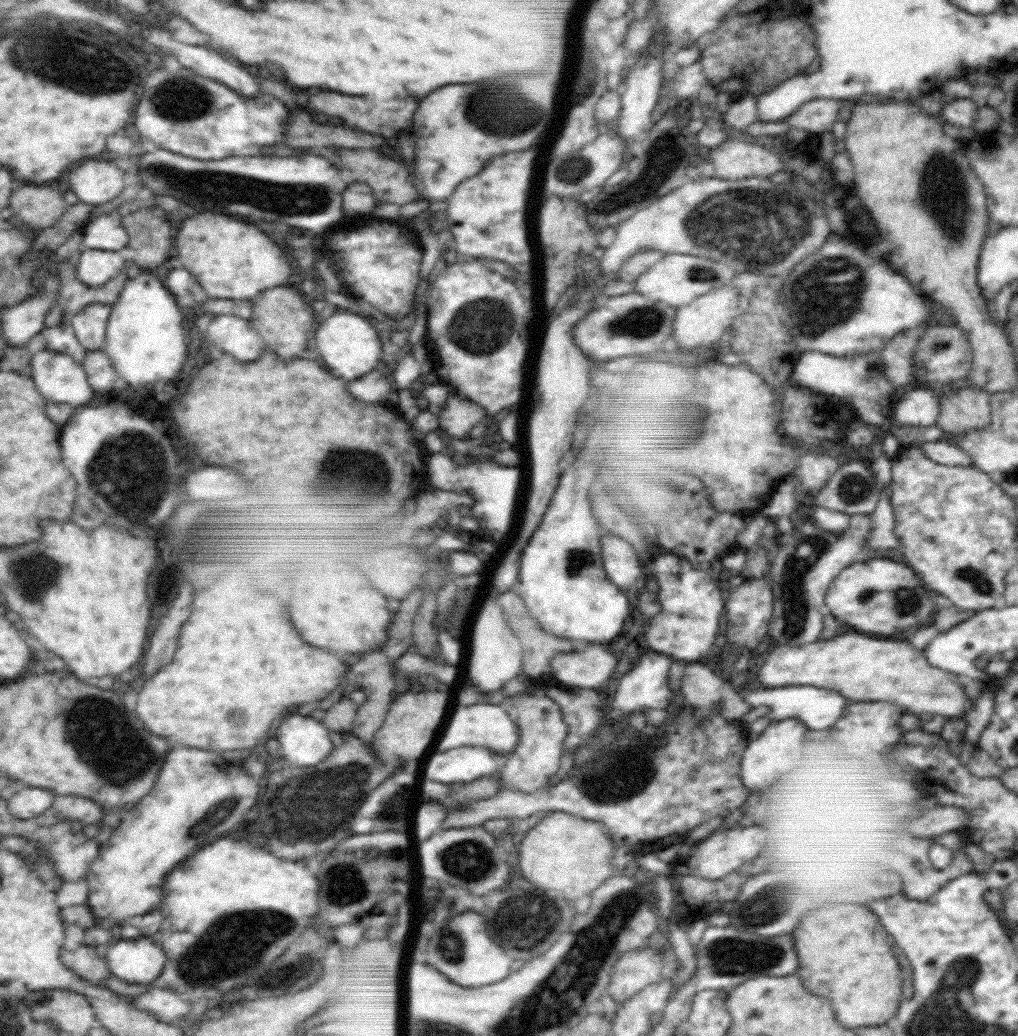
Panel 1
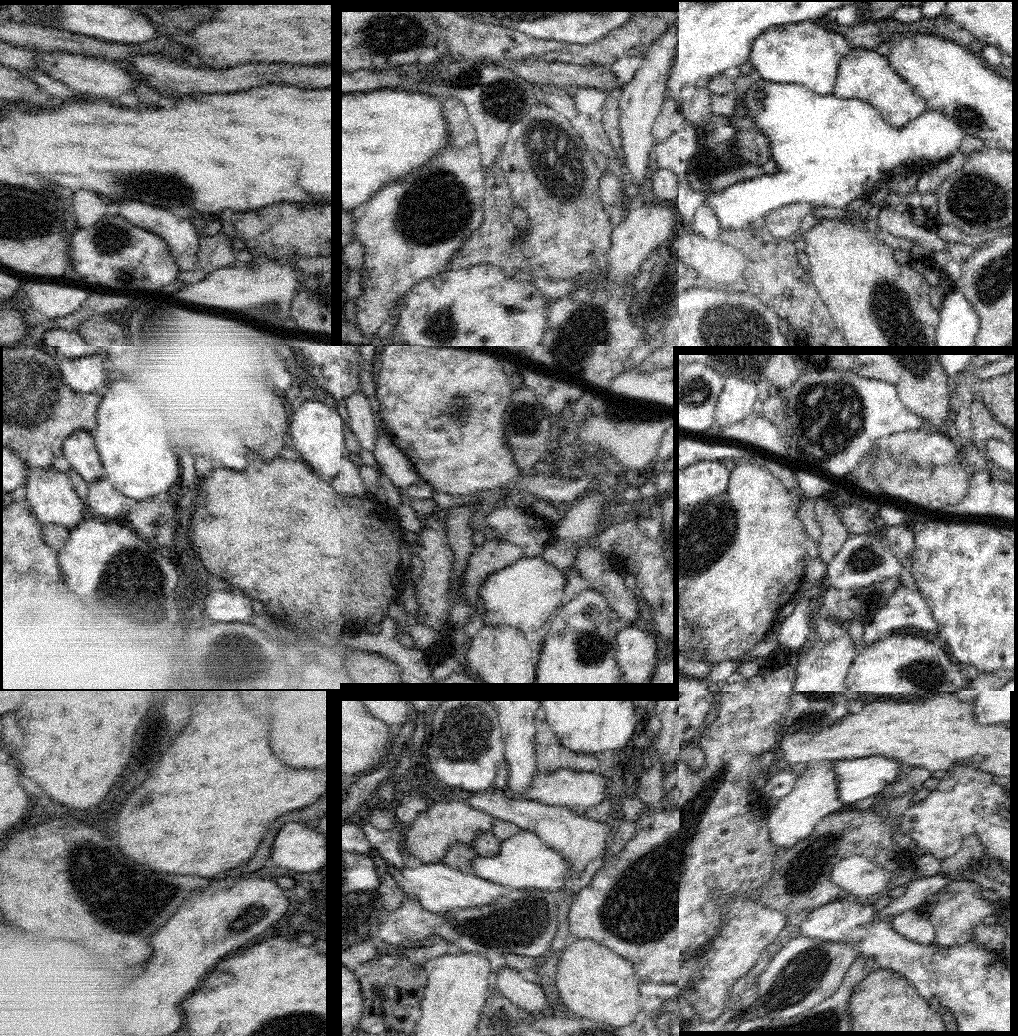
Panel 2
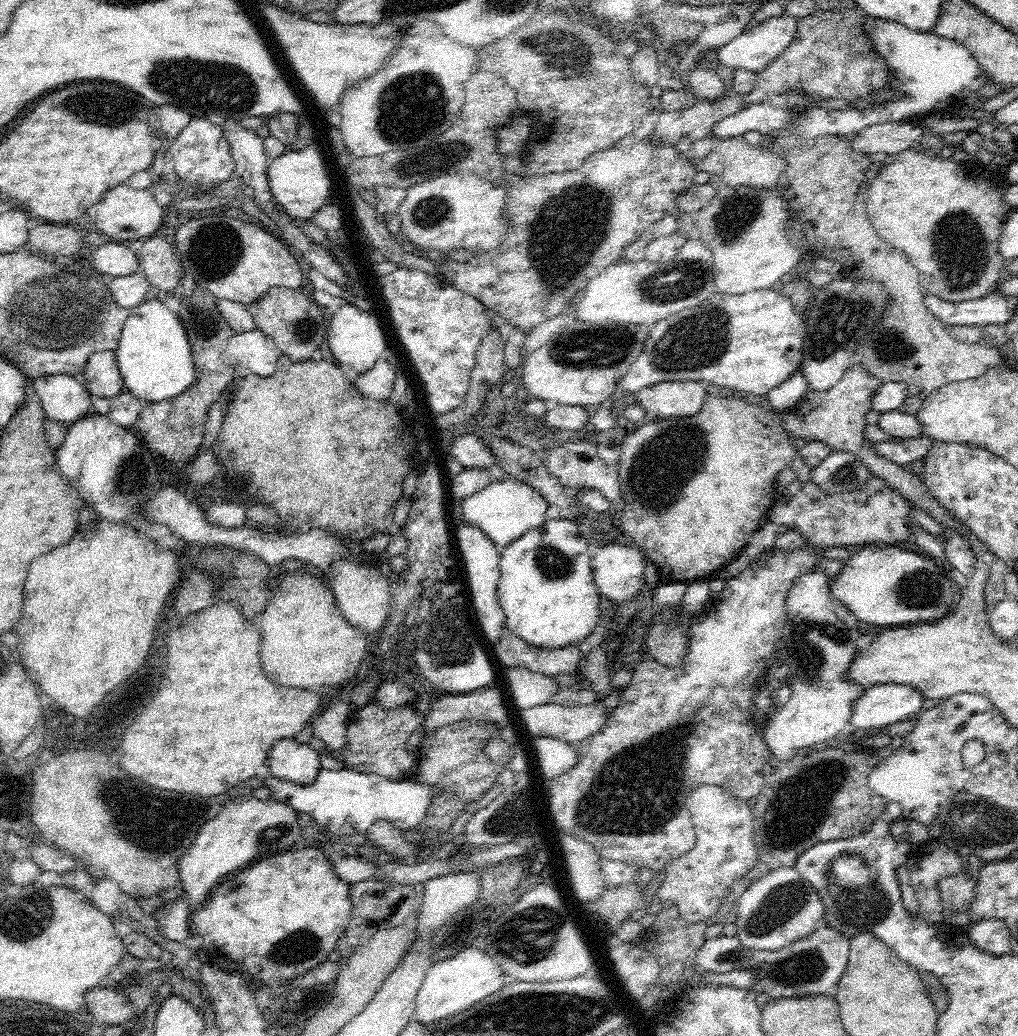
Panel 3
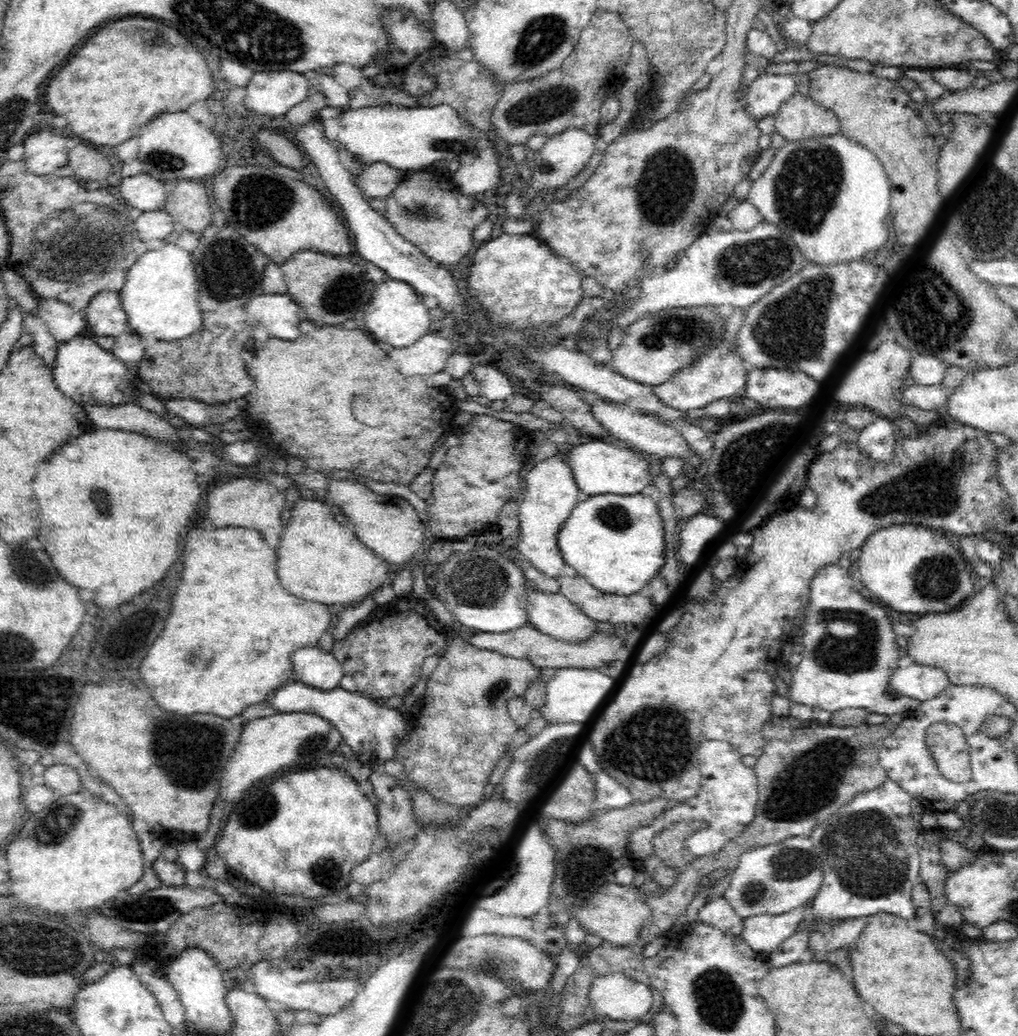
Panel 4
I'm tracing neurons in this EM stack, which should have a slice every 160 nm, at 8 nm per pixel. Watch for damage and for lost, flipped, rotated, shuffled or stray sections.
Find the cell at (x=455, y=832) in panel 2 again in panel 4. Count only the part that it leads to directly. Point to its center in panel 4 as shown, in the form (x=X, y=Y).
(x=545, y=653)

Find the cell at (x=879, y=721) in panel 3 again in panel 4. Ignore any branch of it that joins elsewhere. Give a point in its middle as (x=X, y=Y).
(x=923, y=683)

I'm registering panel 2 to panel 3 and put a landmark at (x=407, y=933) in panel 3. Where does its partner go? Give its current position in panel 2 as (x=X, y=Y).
(x=420, y=1022)

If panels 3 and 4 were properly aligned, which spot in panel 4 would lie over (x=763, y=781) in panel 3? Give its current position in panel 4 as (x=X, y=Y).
(x=773, y=748)

